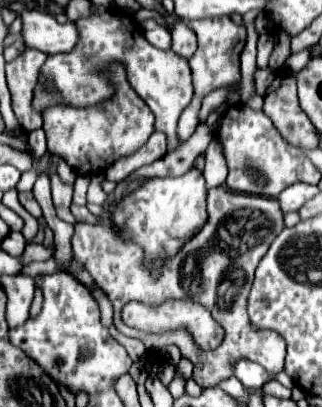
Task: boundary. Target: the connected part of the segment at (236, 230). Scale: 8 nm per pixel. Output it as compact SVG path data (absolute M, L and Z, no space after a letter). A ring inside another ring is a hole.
M222 185L222 187L214 187L214 189L210 189L210 191L208 191L208 221L204 223L204 227L202 227L202 231L198 231L198 233L196 233L196 235L194 235L194 237L190 239L190 243L184 243L184 247L182 247L182 249L180 249L180 251L178 251L176 255L172 255L172 259L160 259L160 267L158 267L158 269L156 269L156 267L150 267L150 265L146 263L146 259L144 259L144 251L140 251L140 247L136 247L136 245L134 245L134 243L130 241L130 239L124 239L124 237L122 237L122 231L120 231L118 227L110 227L108 223L102 223L102 225L88 225L88 223L76 223L76 225L74 225L74 235L72 235L72 249L74 249L74 255L76 255L76 259L78 259L80 263L84 263L84 267L86 267L86 269L88 269L88 273L90 273L90 275L94 277L94 281L98 283L98 287L100 287L100 289L102 289L102 291L104 291L104 293L108 295L108 299L112 301L112 305L114 305L114 325L116 325L116 329L118 329L118 331L140 331L140 329L136 329L136 327L128 327L128 325L126 325L126 323L122 321L122 315L120 315L120 313L122 313L122 307L124 307L124 305L126 305L128 301L132 301L132 299L136 299L136 301L144 301L144 303L150 303L150 305L154 305L154 303L160 303L160 301L164 301L166 297L178 297L178 299L190 299L190 301L196 301L196 303L202 303L202 305L204 305L206 309L210 309L210 311L212 311L212 315L214 315L214 319L216 319L216 321L218 321L218 323L220 323L220 325L224 327L224 331L226 331L226 335L224 335L224 341L222 341L222 343L220 343L220 345L218 345L216 349L210 349L210 351L202 351L202 349L198 349L198 347L196 347L196 343L194 343L194 339L192 339L192 335L190 335L190 333L188 333L186 329L174 329L174 331L168 331L168 333L164 333L164 335L160 335L160 337L162 337L164 341L168 339L170 343L174 343L174 345L178 345L178 347L180 347L180 351L182 351L182 355L184 355L184 357L188 357L188 359L190 359L190 361L194 363L194 379L196 379L196 383L200 383L200 387L214 387L216 383L220 383L222 379L228 379L228 377L232 375L232 363L234 363L236 359L250 359L250 361L256 361L256 363L260 363L260 365L262 365L262 367L264 367L264 369L266 369L268 373L272 373L272 375L284 369L284 357L286 357L286 343L284 343L284 339L282 339L280 335L276 335L276 331L268 331L268 329L258 329L258 327L254 327L254 325L250 323L250 319L248 319L248 309L246 309L246 307L248 307L248 293L250 293L250 285L252 285L252 279L254 279L254 271L256 271L256 265L258 265L258 263L260 263L260 259L262 259L262 257L266 255L266 251L268 251L268 247L270 247L270 243L274 241L274 237L276 237L276 235L278 235L278 233L280 233L282 229L284 229L284 219L282 219L282 211L280 211L280 205L278 205L278 201L276 201L274 197L258 197L258 195L246 195L246 193L234 193L234 191L230 191L230 189L226 189L226 187ZM256 233L266 233L266 235L264 235L264 237L260 239L260 243L256 243L256 245L254 245L254 243L252 243L252 237L254 237ZM236 245L240 247L240 253L236 253L236 255L232 257L232 247L236 247Z

